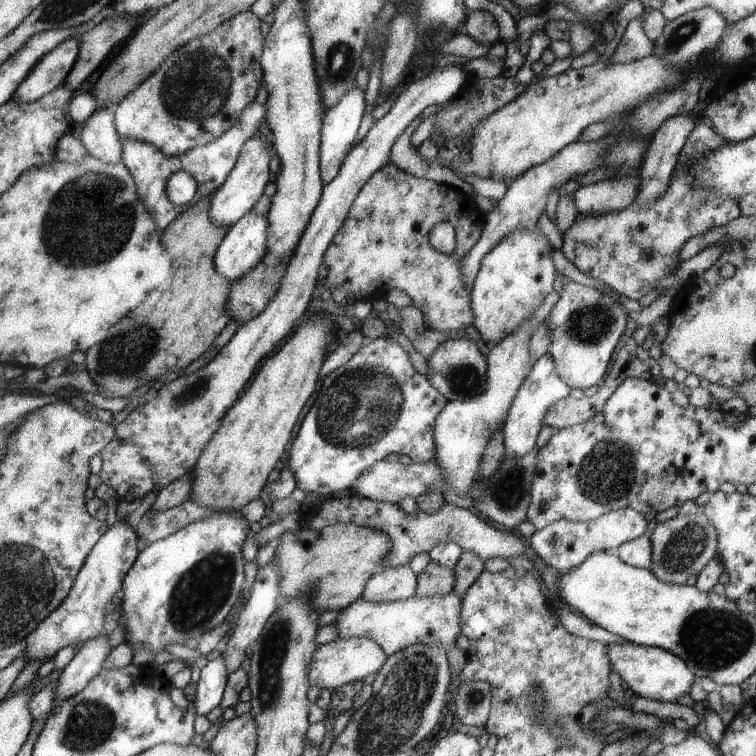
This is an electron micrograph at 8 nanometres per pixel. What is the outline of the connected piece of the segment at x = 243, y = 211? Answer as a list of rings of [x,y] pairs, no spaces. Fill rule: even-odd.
[[[252,137],[244,143],[234,168],[211,196],[210,217],[216,225],[228,228],[238,223],[262,198],[266,184],[271,181],[272,169],[268,167],[271,147],[264,138]]]

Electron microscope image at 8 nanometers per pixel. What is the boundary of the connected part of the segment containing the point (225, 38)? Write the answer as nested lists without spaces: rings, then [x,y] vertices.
[[[250,9],[220,24],[214,32],[191,40],[163,63],[163,66],[144,80],[134,92],[114,109],[114,124],[121,138],[154,144],[166,156],[182,156],[193,148],[210,144],[239,123],[240,116],[251,106],[262,82],[262,48],[260,17]]]

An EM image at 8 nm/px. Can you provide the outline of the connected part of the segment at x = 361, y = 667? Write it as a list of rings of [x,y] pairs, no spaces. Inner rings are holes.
[[[338,637],[332,642],[319,645],[311,662],[310,681],[312,686],[321,690],[330,688],[332,691],[343,687],[345,684],[362,680],[368,674],[378,672],[387,662],[387,653],[375,640],[368,638],[342,638]]]

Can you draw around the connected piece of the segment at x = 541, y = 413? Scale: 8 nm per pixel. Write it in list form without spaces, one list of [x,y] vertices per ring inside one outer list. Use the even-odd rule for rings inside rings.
[[[546,353],[534,362],[535,366],[531,368],[531,374],[528,375],[526,382],[520,387],[519,394],[516,395],[507,422],[501,428],[502,436],[504,436],[505,458],[510,458],[510,456],[522,458],[528,452],[534,452],[537,449],[538,432],[542,430],[544,424],[544,416],[551,410],[551,406],[555,402],[568,397],[570,394],[571,388],[560,378],[552,355]]]

